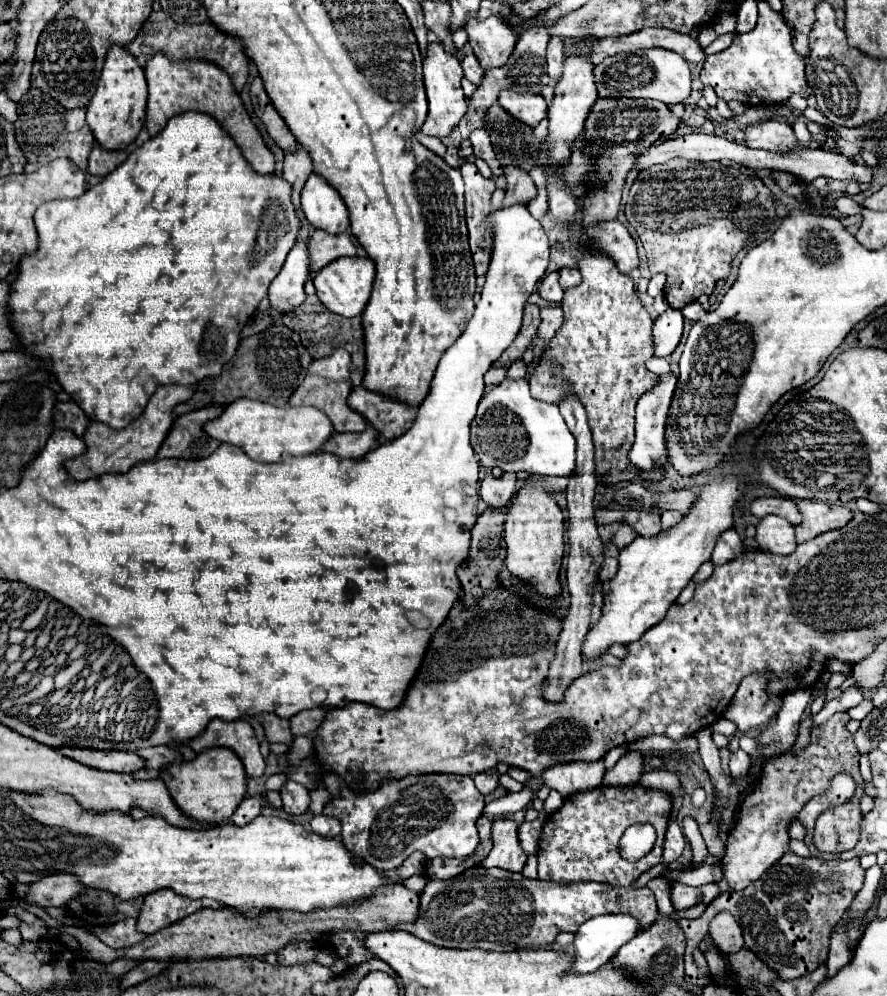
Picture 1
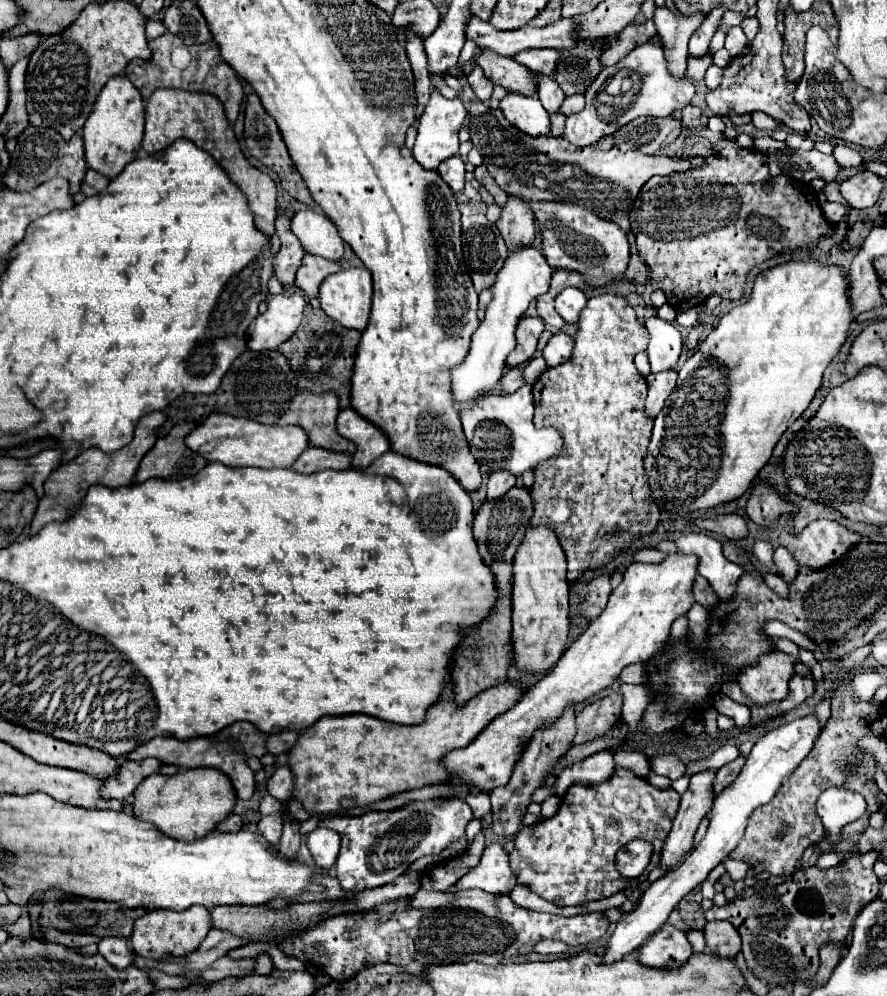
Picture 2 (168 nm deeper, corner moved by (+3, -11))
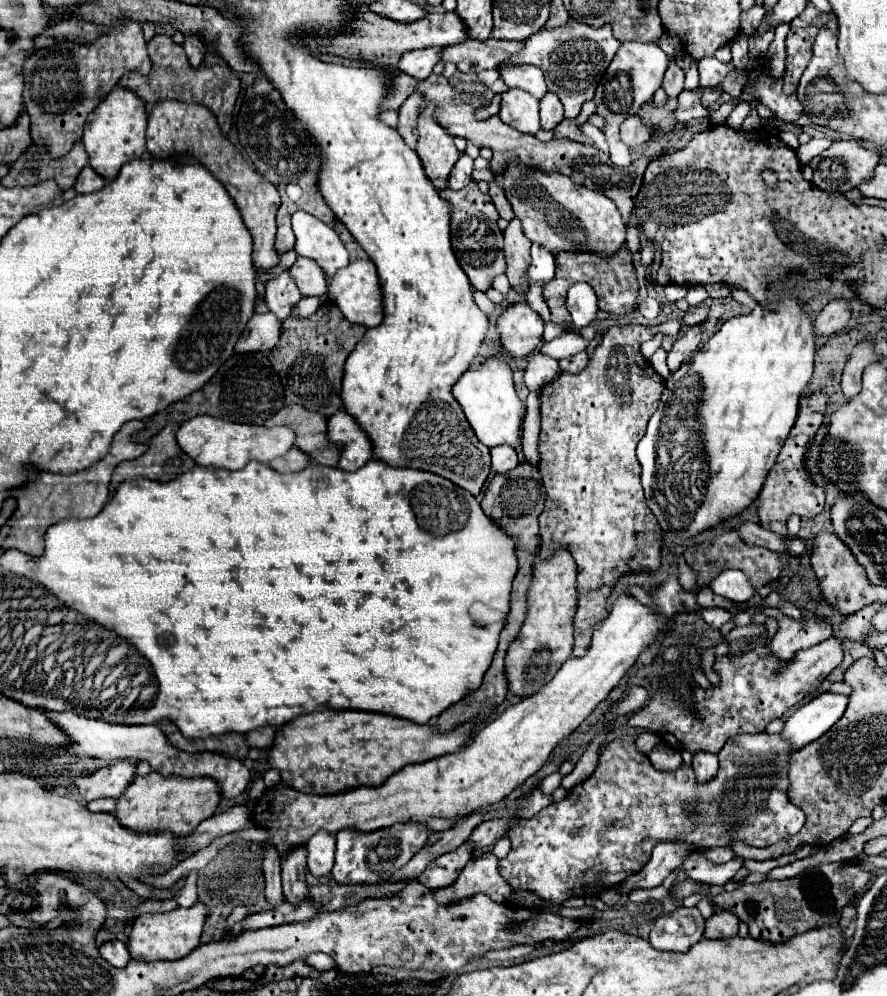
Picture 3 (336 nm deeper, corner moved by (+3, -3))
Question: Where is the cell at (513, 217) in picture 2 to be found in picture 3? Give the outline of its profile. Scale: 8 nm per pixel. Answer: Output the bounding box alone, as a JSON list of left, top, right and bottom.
[503,217,531,293]

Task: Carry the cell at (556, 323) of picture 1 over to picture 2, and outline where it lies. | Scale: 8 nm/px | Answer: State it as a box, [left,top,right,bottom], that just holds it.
[543,333,573,367]

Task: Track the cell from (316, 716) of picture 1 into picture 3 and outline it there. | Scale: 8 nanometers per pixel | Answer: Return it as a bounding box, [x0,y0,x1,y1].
[247,727,275,749]

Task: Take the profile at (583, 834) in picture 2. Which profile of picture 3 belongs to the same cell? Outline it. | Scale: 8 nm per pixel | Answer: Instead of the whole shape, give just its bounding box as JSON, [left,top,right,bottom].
[499,735,805,903]

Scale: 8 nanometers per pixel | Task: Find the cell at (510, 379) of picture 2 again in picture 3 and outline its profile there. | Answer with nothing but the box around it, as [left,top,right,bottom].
[525,353,561,391]

